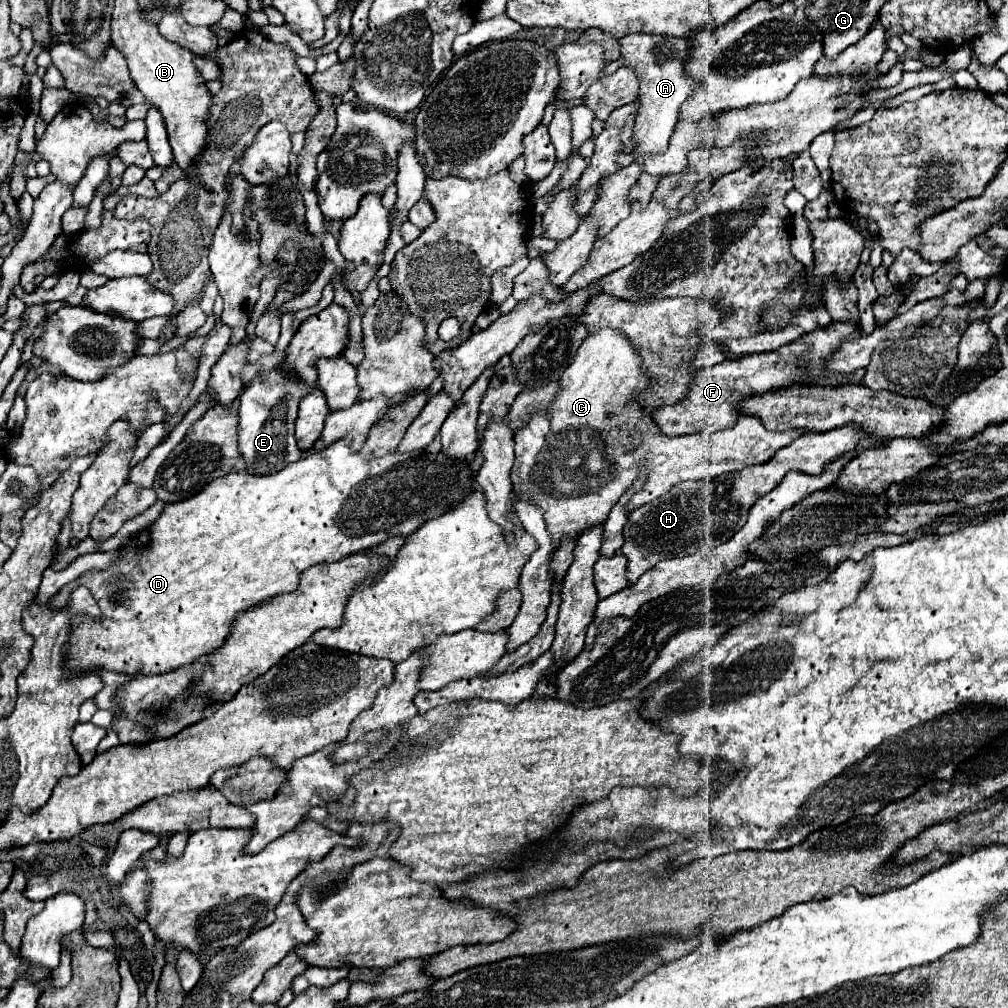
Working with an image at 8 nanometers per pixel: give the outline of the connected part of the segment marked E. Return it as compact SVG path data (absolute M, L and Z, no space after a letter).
M275 350L263 354L255 362L257 376L247 384L239 398L239 452L247 462L247 472L257 476L277 472L303 456L293 432L299 402L311 392L311 384L301 380L293 370L281 370L285 362L285 352Z

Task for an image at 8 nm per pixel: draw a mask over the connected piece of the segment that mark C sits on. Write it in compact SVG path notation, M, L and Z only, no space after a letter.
M601 328L589 334L583 344L579 346L573 362L561 376L561 392L549 406L551 410L551 430L545 442L543 452L539 454L539 464L535 466L537 484L531 490L533 502L545 510L545 522L553 538L553 546L559 546L563 536L581 534L585 528L593 524L601 524L607 520L607 514L617 504L621 494L633 484L637 478L639 464L647 464L649 478L647 484L637 492L629 502L629 512L663 496L675 484L685 480L713 480L727 472L739 472L747 466L763 464L773 458L773 454L791 444L805 432L811 430L783 430L783 432L769 432L761 424L761 420L753 416L739 416L737 424L729 430L719 432L695 432L687 436L667 436L659 430L653 418L637 404L635 396L645 392L649 376L641 368L641 356L633 350L633 344L623 332L615 328Z

